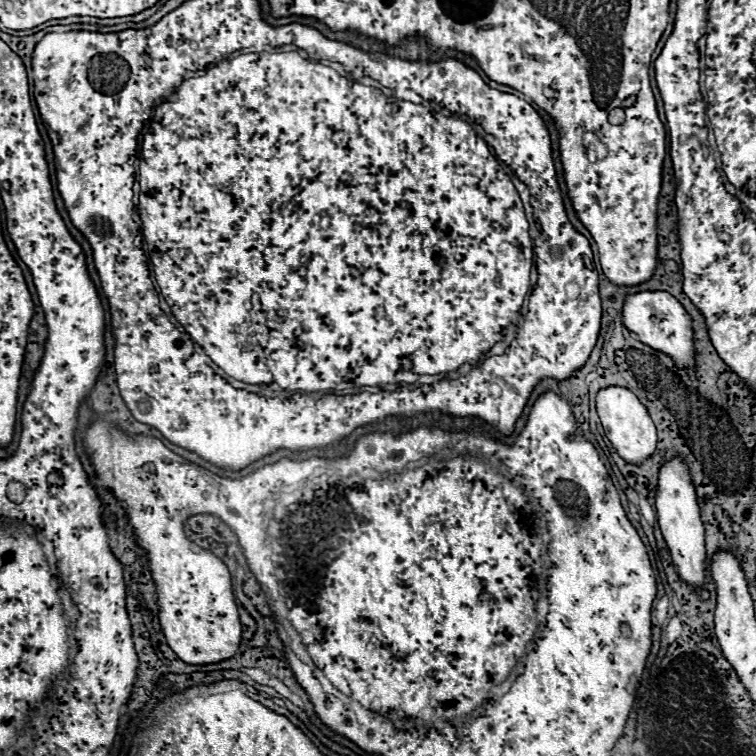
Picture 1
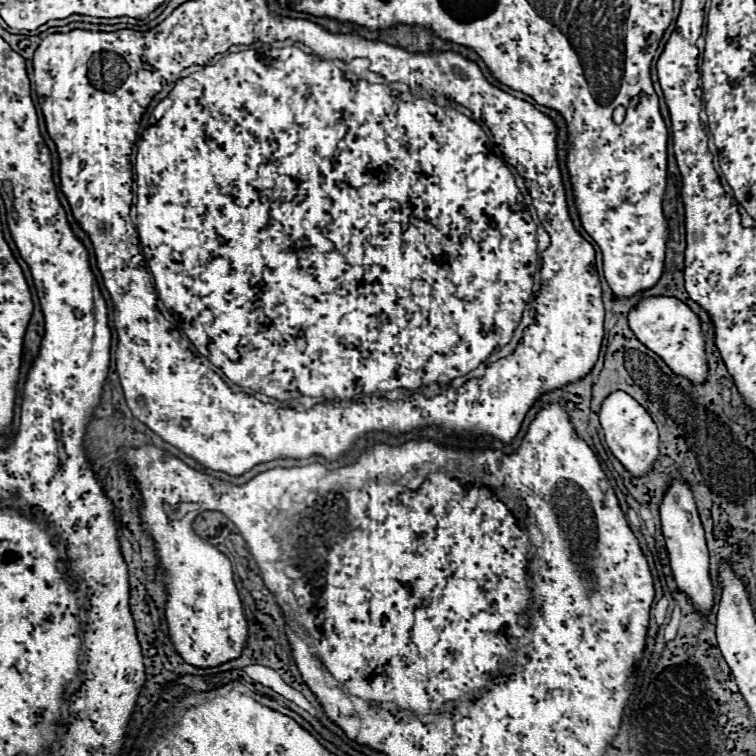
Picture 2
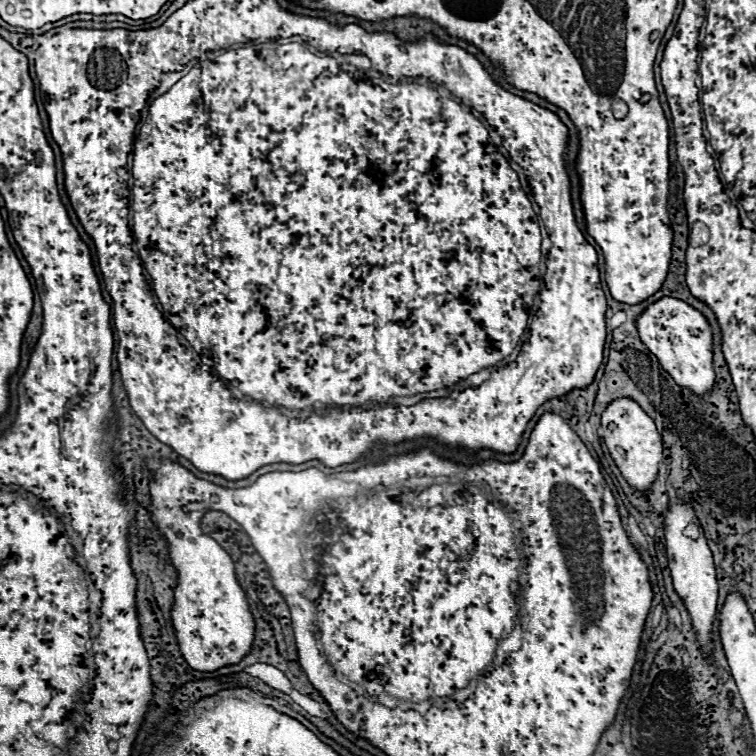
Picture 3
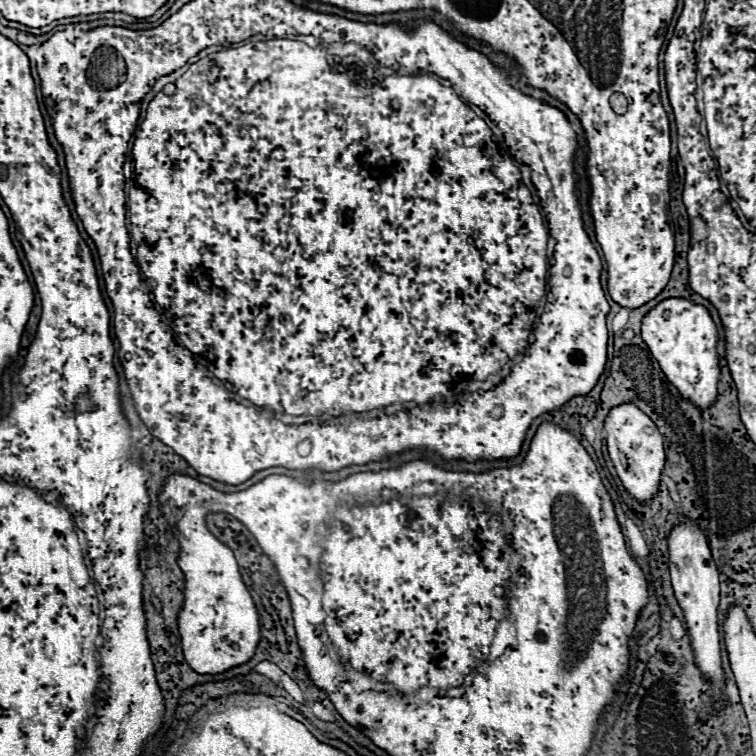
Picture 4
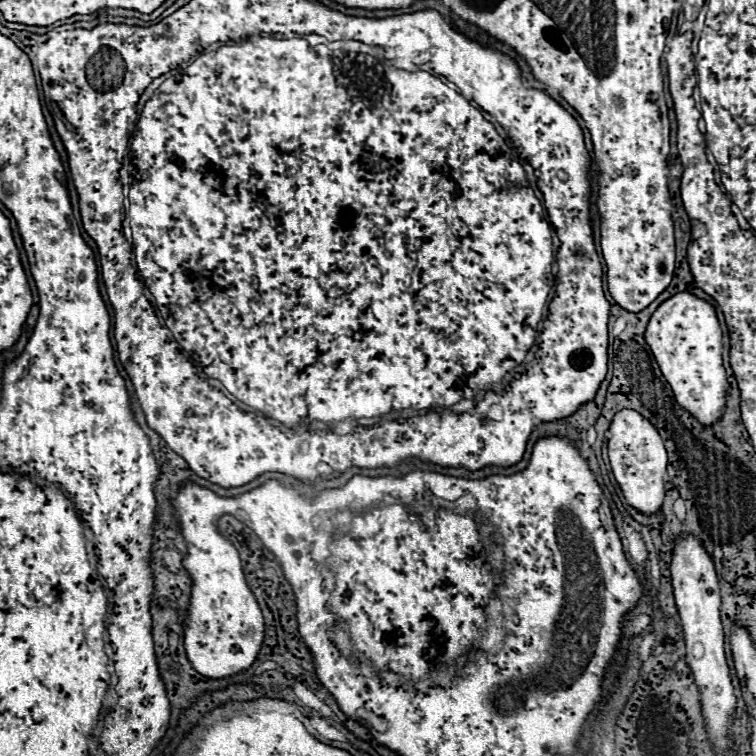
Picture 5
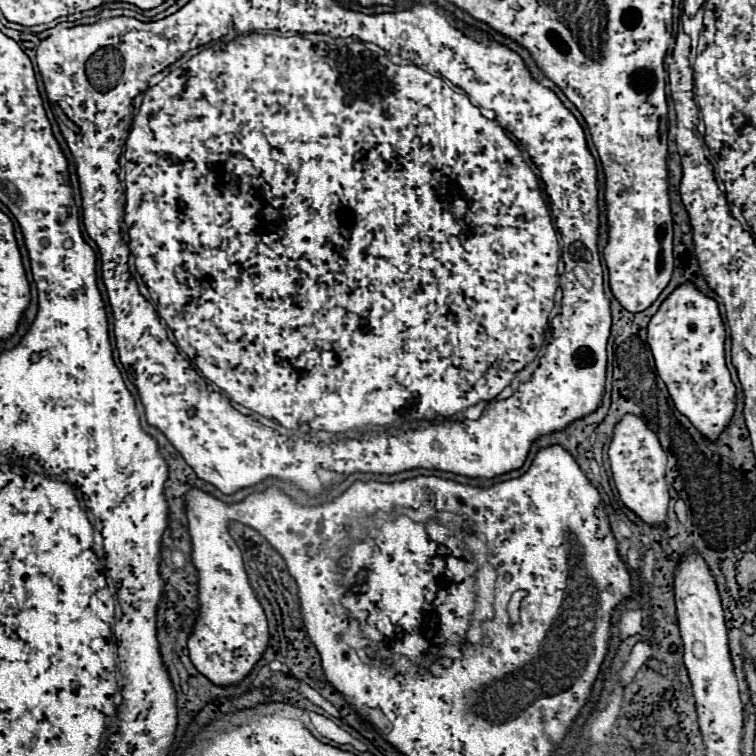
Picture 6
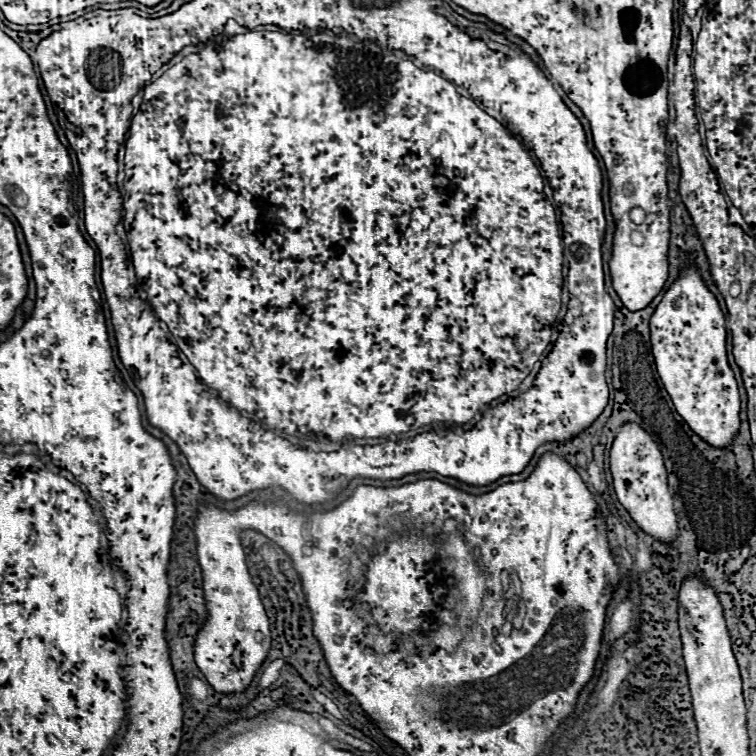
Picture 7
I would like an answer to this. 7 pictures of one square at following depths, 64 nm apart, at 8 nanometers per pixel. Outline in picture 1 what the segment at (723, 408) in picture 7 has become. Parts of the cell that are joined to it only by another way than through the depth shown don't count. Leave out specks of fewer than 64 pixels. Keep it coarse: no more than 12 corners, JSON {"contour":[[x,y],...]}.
{"contour":[[668,292],[624,304],[640,342],[696,368],[692,318]]}

